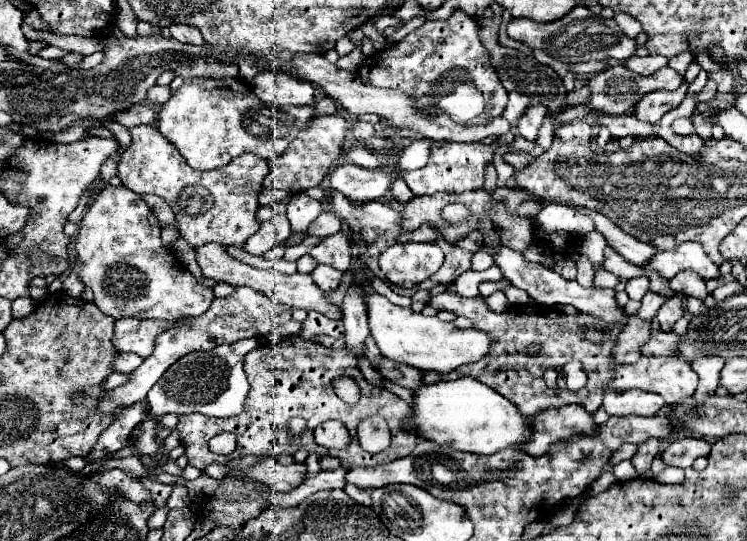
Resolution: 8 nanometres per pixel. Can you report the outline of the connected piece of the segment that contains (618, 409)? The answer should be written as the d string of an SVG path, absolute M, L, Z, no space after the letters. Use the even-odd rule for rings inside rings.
M607 390L603 408L607 414L627 416L627 414L657 414L665 406L665 400L659 394L643 390Z

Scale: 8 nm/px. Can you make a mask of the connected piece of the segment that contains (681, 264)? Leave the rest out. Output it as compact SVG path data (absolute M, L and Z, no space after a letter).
M683 242L683 244L679 244L679 248L669 250L669 252L657 250L655 258L651 258L651 262L643 270L645 272L655 270L665 278L673 278L681 270L695 270L705 280L721 276L719 274L719 264L715 264L705 254L705 250L695 242Z

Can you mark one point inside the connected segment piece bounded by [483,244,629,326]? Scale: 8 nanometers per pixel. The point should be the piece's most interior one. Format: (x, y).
(547, 287)

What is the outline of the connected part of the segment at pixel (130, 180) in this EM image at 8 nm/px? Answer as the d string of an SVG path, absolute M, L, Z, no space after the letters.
M135 126L129 128L129 132L133 142L119 162L117 176L123 186L137 194L161 196L171 206L181 236L193 248L209 242L221 244L223 248L243 246L247 238L257 232L257 194L269 172L267 160L255 154L242 154L231 164L201 172L193 170L155 126Z

